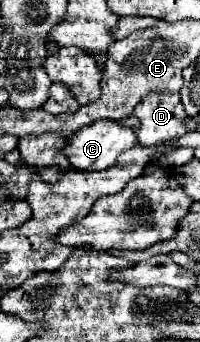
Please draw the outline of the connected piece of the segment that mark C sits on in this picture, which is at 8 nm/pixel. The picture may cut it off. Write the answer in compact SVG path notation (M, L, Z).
M96 121L96 125L88 125L78 129L64 147L64 155L68 157L70 165L78 171L104 171L116 163L116 157L130 149L136 143L136 133L128 127L118 125L116 121Z

